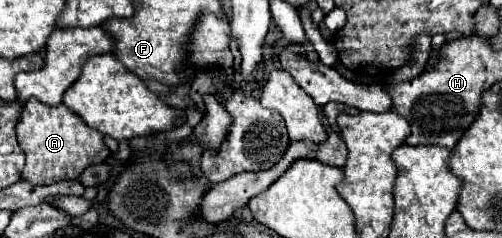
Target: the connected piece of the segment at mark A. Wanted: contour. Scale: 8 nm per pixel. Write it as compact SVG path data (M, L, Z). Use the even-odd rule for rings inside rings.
M28 99L16 125L18 143L26 153L26 167L22 179L36 185L50 185L58 181L78 179L82 171L94 163L104 163L110 157L110 149L104 143L104 135L84 125L84 121L70 111L64 103L46 105L38 99Z

